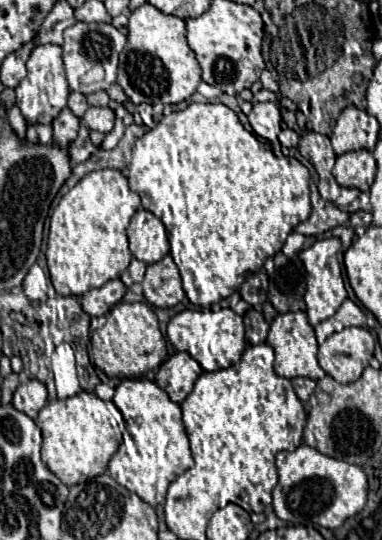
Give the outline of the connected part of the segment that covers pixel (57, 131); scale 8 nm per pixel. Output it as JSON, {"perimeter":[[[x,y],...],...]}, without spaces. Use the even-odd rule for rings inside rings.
{"perimeter":[[[62,108],[58,118],[54,118],[52,126],[54,126],[54,142],[60,146],[68,146],[78,136],[80,118],[76,114],[72,114],[70,108]]]}

